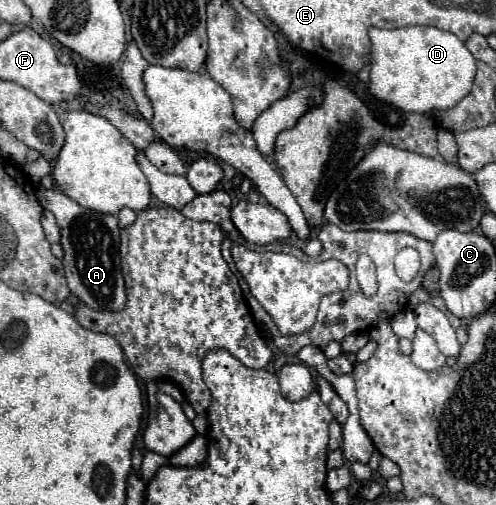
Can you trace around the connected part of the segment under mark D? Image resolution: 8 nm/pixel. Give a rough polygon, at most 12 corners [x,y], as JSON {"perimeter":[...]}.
{"perimeter":[[438,27],[370,29],[370,91],[404,113],[464,99],[476,61]]}

